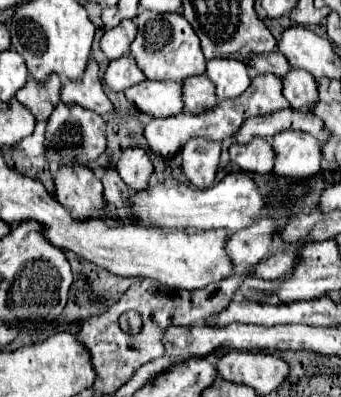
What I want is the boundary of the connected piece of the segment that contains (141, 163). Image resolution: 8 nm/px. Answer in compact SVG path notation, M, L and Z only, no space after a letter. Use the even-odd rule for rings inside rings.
M129 148L121 154L119 164L117 164L117 172L133 192L147 190L149 178L153 174L153 164L151 164L149 154L145 150Z

